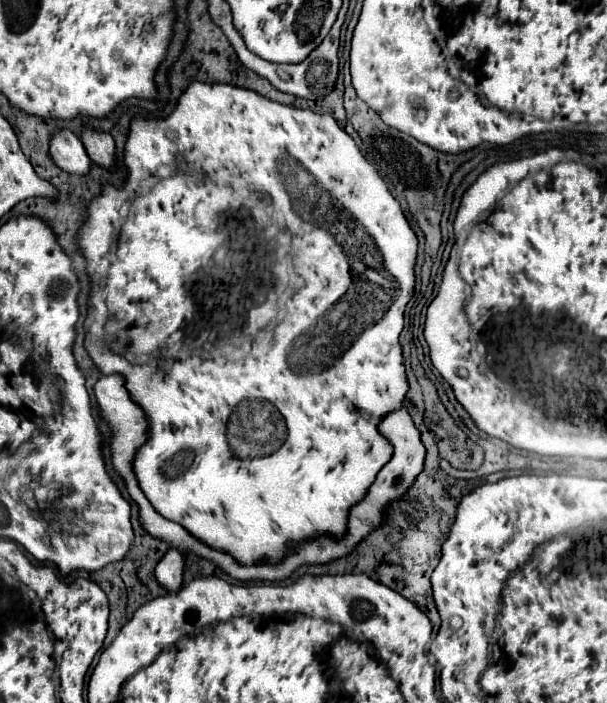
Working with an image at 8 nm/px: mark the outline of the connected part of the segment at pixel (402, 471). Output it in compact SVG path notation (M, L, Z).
M401 407L397 411L391 411L391 415L381 417L381 423L377 425L377 429L381 431L381 435L385 435L389 439L389 443L393 445L393 457L389 459L389 463L377 473L377 479L373 481L373 485L369 487L369 491L365 493L365 499L361 499L359 503L389 503L393 499L399 499L407 487L413 483L415 475L421 473L423 469L423 459L425 459L425 447L421 443L421 435L417 431L417 427L413 425L409 413Z

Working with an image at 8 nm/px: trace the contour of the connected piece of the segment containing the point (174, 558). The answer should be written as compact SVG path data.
M171 547L159 561L155 575L163 587L175 593L183 585L183 573L185 573L185 555L181 555L181 551Z

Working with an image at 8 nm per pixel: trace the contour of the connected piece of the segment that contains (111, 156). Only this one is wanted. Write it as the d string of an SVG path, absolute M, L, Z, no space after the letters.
M87 131L81 135L81 139L83 139L87 155L91 157L93 163L97 163L105 169L115 169L115 141L109 133Z

